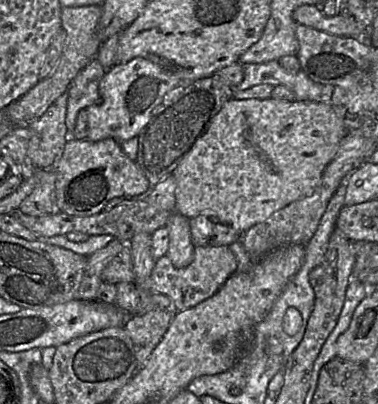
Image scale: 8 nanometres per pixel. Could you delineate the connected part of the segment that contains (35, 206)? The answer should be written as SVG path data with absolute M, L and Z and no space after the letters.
M36 170L39 184L21 203L19 210L30 216L43 217L60 212L56 197L56 173L54 170Z

